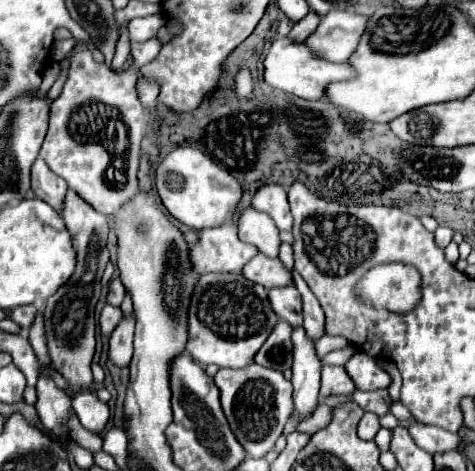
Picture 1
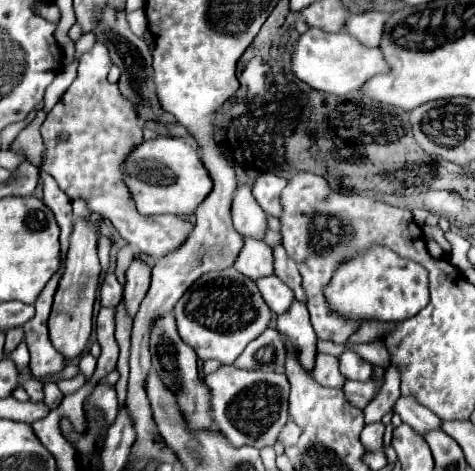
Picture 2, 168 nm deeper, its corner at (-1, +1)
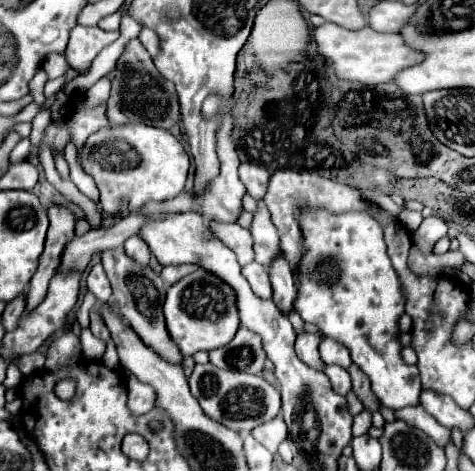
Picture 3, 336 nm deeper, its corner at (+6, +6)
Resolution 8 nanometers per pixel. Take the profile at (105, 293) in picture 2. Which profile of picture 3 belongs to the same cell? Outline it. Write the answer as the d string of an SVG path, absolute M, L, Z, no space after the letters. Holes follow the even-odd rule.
M93 265L89 277L87 277L87 289L97 297L99 303L107 303L111 297L111 285L103 271L103 265Z

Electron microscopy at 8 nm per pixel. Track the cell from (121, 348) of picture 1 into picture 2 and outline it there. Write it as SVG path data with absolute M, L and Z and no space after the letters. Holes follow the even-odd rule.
M140 254L134 256L130 268L126 270L126 286L124 286L124 300L130 316L136 316L136 310L140 302L144 300L144 294L150 286L150 262L146 262Z

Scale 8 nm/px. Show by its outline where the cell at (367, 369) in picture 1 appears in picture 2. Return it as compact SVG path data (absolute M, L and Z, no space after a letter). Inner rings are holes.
M344 350L338 362L340 362L340 372L348 380L370 380L372 378L372 364L368 364L364 358L360 358L352 350Z

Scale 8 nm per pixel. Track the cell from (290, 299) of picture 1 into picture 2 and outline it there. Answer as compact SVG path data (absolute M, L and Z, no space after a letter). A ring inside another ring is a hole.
M276 276L258 278L256 284L268 308L276 314L284 314L284 310L288 310L288 306L294 302L292 290L288 290L288 286L284 286L284 282L280 282Z

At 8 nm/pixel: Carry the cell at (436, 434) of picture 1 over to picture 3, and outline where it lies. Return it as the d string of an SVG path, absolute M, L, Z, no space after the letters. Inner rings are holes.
M307 209L301 219L301 231L309 245L309 255L305 253L299 263L299 293L295 299L295 311L303 321L317 325L327 337L341 341L351 351L353 363L357 363L365 375L371 379L371 389L379 397L381 405L397 411L403 407L417 407L421 395L419 369L405 365L397 341L397 321L405 313L405 293L397 271L391 265L387 247L383 241L381 225L367 213L343 213L331 215L327 211Z

